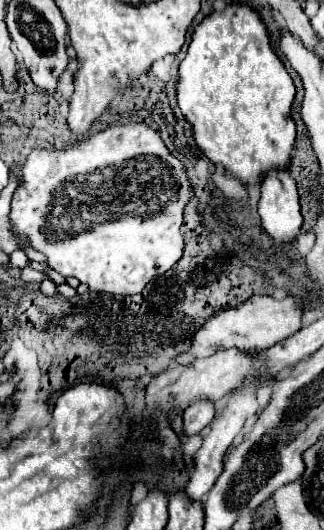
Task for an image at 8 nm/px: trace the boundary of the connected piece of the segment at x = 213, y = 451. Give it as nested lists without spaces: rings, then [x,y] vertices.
[[[252,380],[248,386],[244,386],[244,390],[248,390],[248,394],[234,394],[232,400],[230,400],[230,404],[224,408],[222,416],[214,418],[208,436],[204,438],[200,450],[198,450],[196,456],[194,456],[196,466],[194,466],[194,472],[190,474],[190,482],[188,482],[186,488],[184,488],[184,496],[186,496],[186,498],[192,498],[194,502],[202,502],[202,500],[206,498],[206,494],[212,490],[214,482],[216,482],[218,476],[222,474],[222,468],[224,468],[224,454],[226,454],[226,450],[230,448],[232,440],[236,438],[236,434],[238,434],[240,428],[244,426],[246,418],[250,418],[250,416],[256,414],[256,410],[258,410],[258,402],[256,402],[254,392],[256,392],[260,386],[262,386],[262,384],[258,384],[256,380]]]

